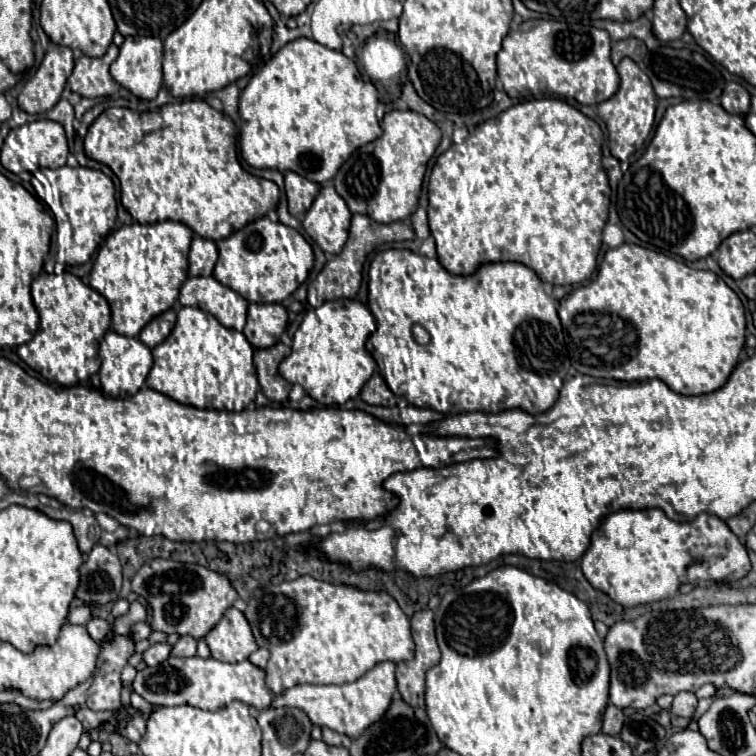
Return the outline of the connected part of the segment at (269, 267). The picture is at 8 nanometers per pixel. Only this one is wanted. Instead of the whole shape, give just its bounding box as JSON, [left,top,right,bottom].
[213,217,313,303]

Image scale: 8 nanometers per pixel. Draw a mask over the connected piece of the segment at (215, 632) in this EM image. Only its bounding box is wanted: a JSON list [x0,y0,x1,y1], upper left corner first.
[205,607,257,663]

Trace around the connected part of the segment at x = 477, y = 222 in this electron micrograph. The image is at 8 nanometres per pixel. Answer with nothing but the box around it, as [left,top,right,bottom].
[429,99,610,285]

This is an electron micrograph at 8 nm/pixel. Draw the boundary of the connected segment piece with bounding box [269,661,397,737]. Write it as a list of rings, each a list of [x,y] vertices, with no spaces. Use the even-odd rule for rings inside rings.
[[[381,661],[373,669],[369,669],[363,677],[359,677],[353,683],[343,685],[295,685],[291,689],[285,689],[279,695],[273,695],[273,701],[269,709],[279,707],[297,707],[303,713],[307,713],[309,721],[319,727],[329,727],[337,733],[343,733],[347,737],[359,735],[363,727],[369,727],[387,711],[393,691],[395,691],[395,663],[393,661]]]

